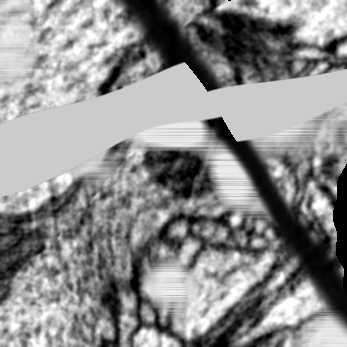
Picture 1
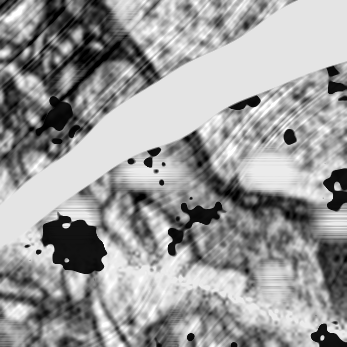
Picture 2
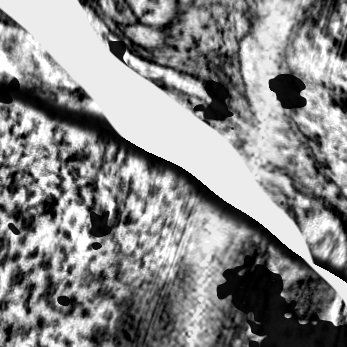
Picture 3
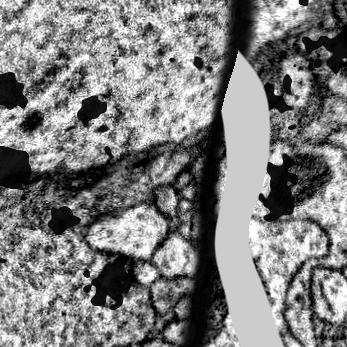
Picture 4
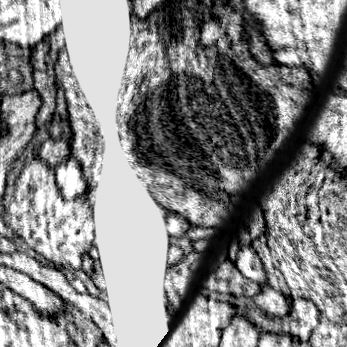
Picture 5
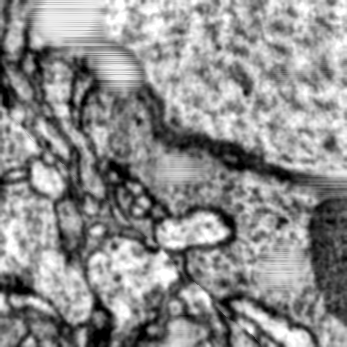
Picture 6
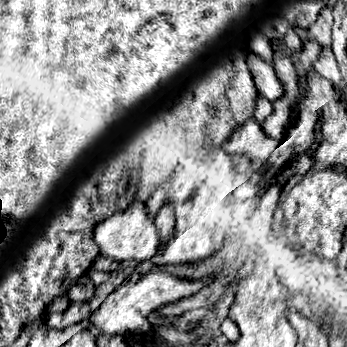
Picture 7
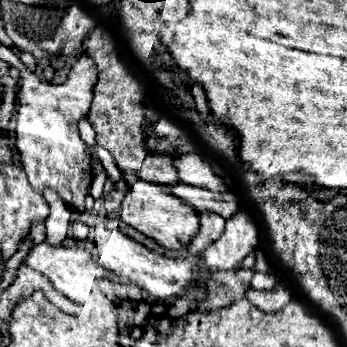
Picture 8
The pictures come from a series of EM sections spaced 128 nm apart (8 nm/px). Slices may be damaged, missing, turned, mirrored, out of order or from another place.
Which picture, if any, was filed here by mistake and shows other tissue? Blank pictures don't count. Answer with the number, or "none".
3

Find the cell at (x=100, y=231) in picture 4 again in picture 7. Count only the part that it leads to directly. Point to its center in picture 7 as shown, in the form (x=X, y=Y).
(x=128, y=236)

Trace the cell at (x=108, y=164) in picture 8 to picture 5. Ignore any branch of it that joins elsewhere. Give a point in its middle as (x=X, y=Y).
(x=70, y=181)

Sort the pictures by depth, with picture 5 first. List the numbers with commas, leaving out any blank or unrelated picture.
5, 1, 8, 7, 2, 6, 4

